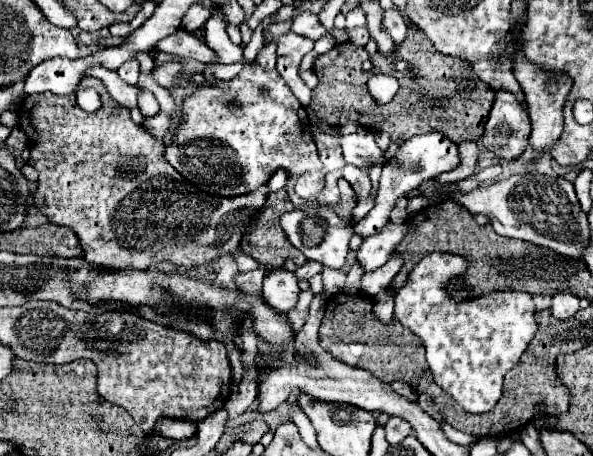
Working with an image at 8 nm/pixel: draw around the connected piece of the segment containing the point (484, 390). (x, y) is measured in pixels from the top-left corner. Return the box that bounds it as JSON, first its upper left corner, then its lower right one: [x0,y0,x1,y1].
[394,252,536,414]

